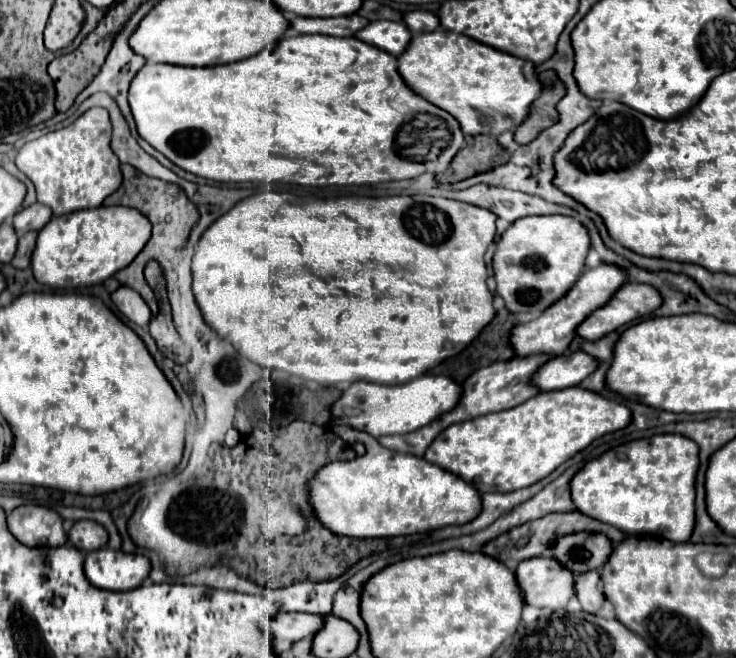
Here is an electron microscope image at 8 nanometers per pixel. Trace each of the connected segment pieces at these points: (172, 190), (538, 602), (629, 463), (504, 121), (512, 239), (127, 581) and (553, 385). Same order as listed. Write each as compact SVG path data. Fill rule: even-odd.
M122 164L120 170L122 170L122 176L124 176L122 186L120 186L112 196L108 196L108 198L104 200L104 206L114 206L114 204L116 204L116 206L136 208L138 212L142 212L142 214L150 220L150 224L152 224L152 236L150 236L150 240L146 242L146 246L142 248L142 252L132 260L132 264L126 266L124 270L120 270L120 272L116 274L116 280L118 280L122 286L130 286L132 290L136 290L136 292L146 300L146 304L150 306L152 314L156 314L156 312L158 312L158 304L156 304L156 298L154 298L150 286L148 286L146 280L144 280L142 270L144 270L144 266L146 266L146 262L148 262L150 258L158 260L160 266L170 266L170 264L174 262L174 258L178 256L178 252L184 248L192 226L194 226L196 220L198 220L198 210L196 210L196 206L186 198L186 194L184 194L182 188L176 188L176 186L170 184L170 182L160 182L160 180L156 180L156 178L148 178L148 176L140 174L136 168L128 166L128 164Z
M536 556L536 558L528 558L520 562L516 568L516 580L524 594L522 625L528 625L540 618L548 618L556 610L566 610L568 600L574 596L574 590L572 590L574 576L568 574L568 570L564 570L550 556Z
M658 434L646 440L632 440L618 448L604 452L602 456L588 462L570 482L570 494L576 510L590 518L598 518L604 524L632 534L632 536L654 536L672 542L686 542L694 530L694 478L698 470L698 450L690 438L674 434Z
M436 28L434 32L428 34L416 34L410 46L406 48L406 52L398 58L398 72L418 96L426 98L434 106L452 114L460 122L464 134L500 136L502 132L514 132L516 126L524 122L524 118L528 116L530 104L540 96L540 82L534 74L532 62L528 60L524 62L522 58L500 52L464 34L446 32L444 28Z
M526 216L516 220L498 240L494 252L496 294L504 298L510 312L540 314L562 298L582 274L590 248L588 232L568 216Z
M100 548L86 554L84 574L92 586L104 590L138 588L150 572L150 560L140 554Z
M566 352L564 356L556 356L544 362L532 376L534 386L540 392L562 390L576 386L588 374L596 370L596 360L584 352Z

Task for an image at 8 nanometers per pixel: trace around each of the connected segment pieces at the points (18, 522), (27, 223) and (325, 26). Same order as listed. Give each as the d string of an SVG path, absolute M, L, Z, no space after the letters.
M18 506L8 514L8 530L26 546L66 544L62 518L44 506Z
M36 202L36 204L20 210L14 216L14 228L18 234L26 234L30 230L42 230L50 218L52 218L52 212L48 210L48 206Z
M358 14L340 18L294 18L290 22L290 26L298 34L328 34L328 36L352 36L366 24L368 20Z

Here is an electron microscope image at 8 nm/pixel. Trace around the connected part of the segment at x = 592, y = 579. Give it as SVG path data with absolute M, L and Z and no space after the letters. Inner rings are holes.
M592 570L592 572L576 576L574 590L576 590L578 602L582 604L582 610L590 612L590 614L596 614L598 608L602 606L602 602L604 602L604 594L600 590L600 576L598 576L598 572Z

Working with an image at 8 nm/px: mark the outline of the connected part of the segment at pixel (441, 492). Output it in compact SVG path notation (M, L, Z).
M368 436L366 454L322 466L306 484L308 502L324 528L350 538L391 538L466 524L480 512L480 494L424 458L392 452Z

